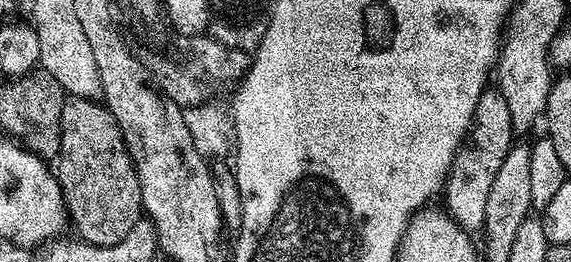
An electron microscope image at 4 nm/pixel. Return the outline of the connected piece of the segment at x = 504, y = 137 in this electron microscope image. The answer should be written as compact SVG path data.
M484 91L479 104L475 107L475 119L469 129L469 143L460 147L451 163L451 171L447 173L445 187L441 197L447 205L445 211L468 232L478 233L487 222L485 206L489 202L489 190L493 190L493 178L497 178L497 170L501 170L501 162L513 147L513 129L509 106L505 102L502 91Z

